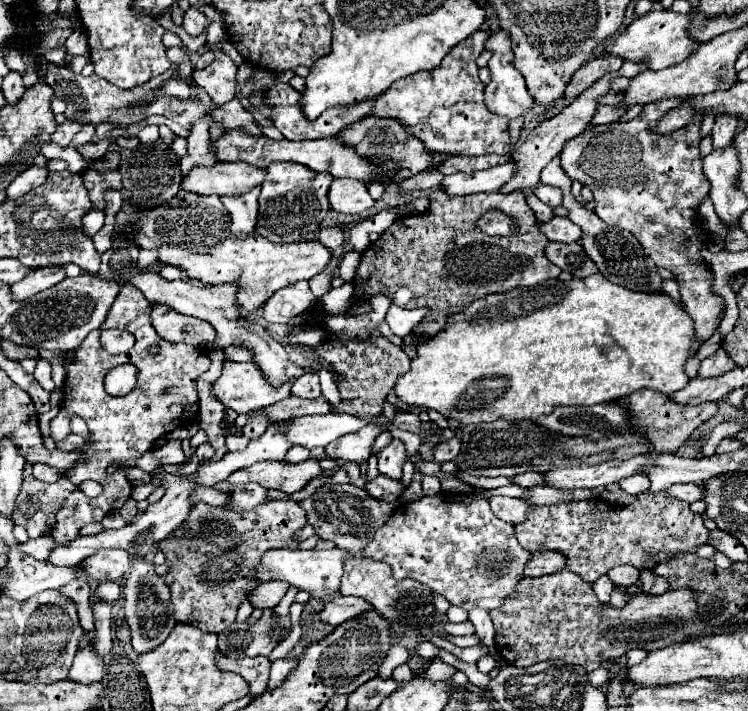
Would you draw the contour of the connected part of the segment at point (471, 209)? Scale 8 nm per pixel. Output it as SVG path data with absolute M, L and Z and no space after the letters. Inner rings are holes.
M436 188L430 192L430 208L424 214L410 214L398 218L386 232L380 234L376 242L372 242L360 258L356 276L354 276L354 302L352 304L364 304L372 296L382 294L392 300L392 304L400 308L428 308L428 314L422 318L420 324L414 326L414 336L436 336L436 332L444 330L448 324L448 314L464 312L474 300L480 300L488 294L502 294L512 288L524 288L524 286L536 286L544 280L558 278L562 272L558 266L554 266L546 258L546 236L534 228L534 216L526 204L526 196L520 192L502 194L502 192L480 192L480 194L468 194L468 196L450 196L444 190ZM486 208L502 208L504 212L510 212L518 216L518 226L522 232L518 236L486 236L484 232L478 232L474 228L474 220L486 212Z

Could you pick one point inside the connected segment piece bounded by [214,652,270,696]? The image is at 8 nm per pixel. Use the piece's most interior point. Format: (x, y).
(255, 670)

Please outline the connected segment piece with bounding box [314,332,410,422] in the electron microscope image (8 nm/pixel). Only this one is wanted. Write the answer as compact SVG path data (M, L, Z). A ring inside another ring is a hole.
M374 332L372 344L356 344L346 338L328 336L320 346L314 348L314 356L322 360L326 366L332 366L334 372L338 372L344 378L344 382L338 384L342 404L332 410L354 414L366 422L378 418L378 414L382 412L382 402L394 388L398 376L402 376L410 368L410 358L406 356L406 352L394 346L380 332Z

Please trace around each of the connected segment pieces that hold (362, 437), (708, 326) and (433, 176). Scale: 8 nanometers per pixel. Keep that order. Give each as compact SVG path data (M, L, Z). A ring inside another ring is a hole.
M368 424L368 428L362 428L354 434L346 434L346 436L340 436L338 440L330 442L326 446L326 454L330 458L338 458L338 466L342 466L344 462L352 460L352 462L366 462L368 456L370 456L370 450L372 450L372 442L374 438L382 432L382 424L374 426L374 424Z
M682 98L656 100L646 104L634 120L588 128L564 144L560 166L572 180L578 178L594 192L594 212L600 220L632 232L656 266L664 266L676 276L682 302L698 330L698 340L704 342L716 328L724 298L712 294L714 270L702 260L702 250L710 242L698 222L698 208L708 198L700 154L702 116L694 116L688 126L674 130L674 134L662 136L654 130L670 110L684 102Z
M430 170L430 172L420 172L412 178L408 178L406 182L400 184L402 192L410 192L410 190L428 190L428 188L436 188L440 182L444 180L444 176L438 170Z

